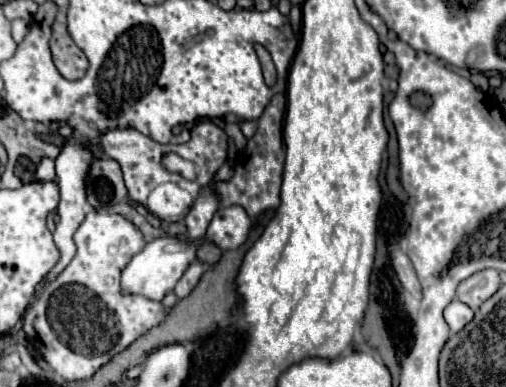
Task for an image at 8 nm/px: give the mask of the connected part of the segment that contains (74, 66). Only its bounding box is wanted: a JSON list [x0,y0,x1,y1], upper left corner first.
[51,36,89,80]

